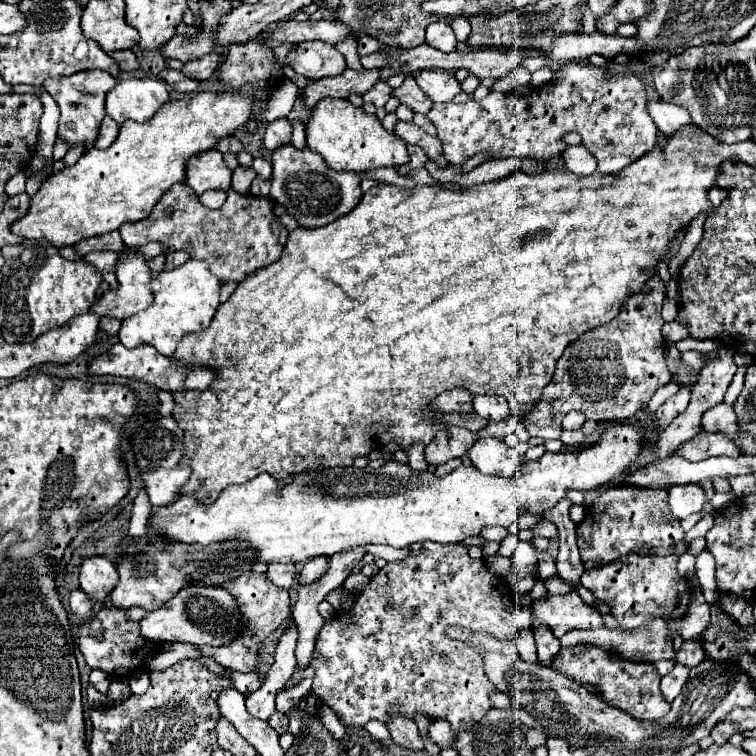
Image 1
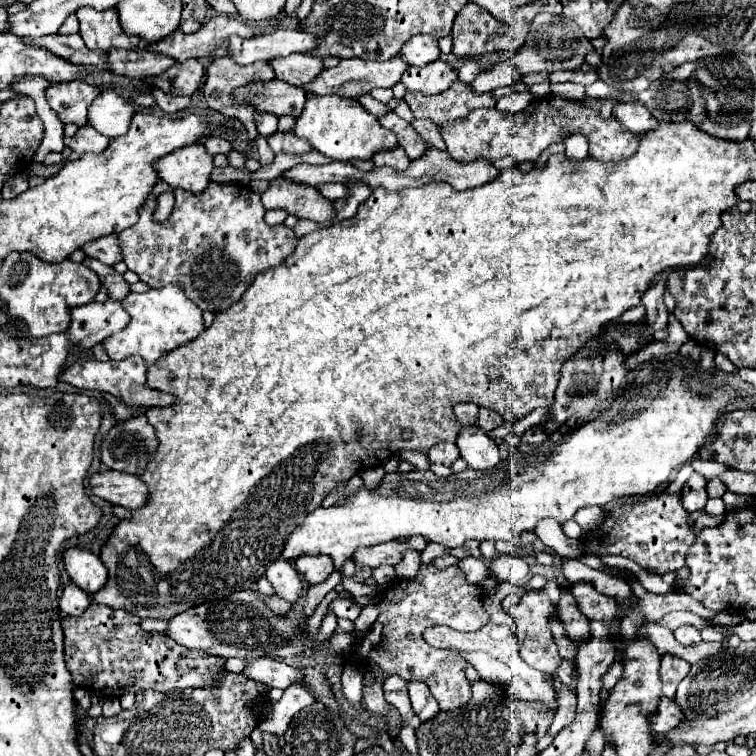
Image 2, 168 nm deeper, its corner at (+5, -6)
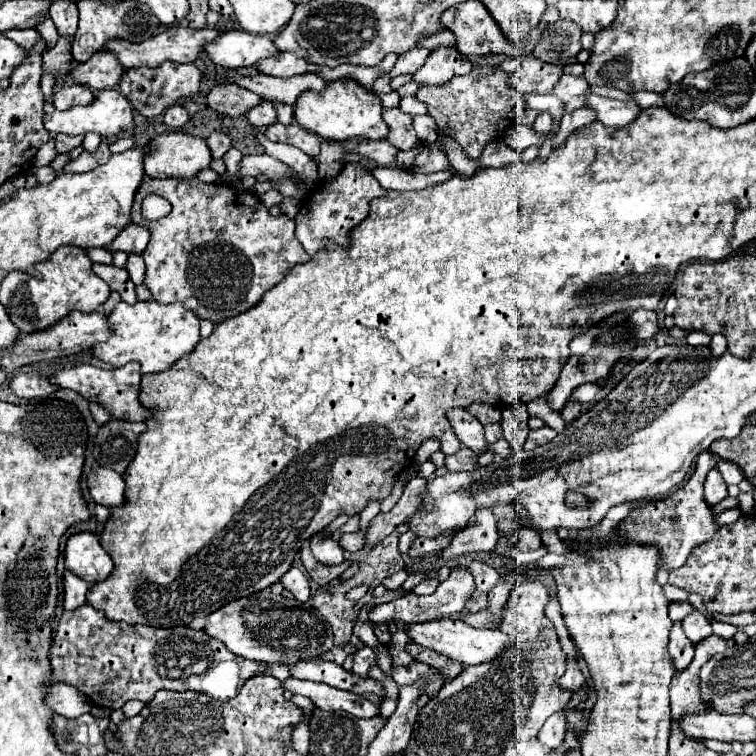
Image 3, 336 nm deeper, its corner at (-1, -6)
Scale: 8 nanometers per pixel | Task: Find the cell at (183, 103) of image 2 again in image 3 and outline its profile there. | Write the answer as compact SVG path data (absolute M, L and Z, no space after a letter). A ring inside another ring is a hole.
M172 105L164 113L164 123L170 127L182 127L188 121L188 111L184 105Z

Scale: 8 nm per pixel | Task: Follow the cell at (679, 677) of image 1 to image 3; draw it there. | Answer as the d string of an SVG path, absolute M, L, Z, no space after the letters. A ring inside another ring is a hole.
M676 623L674 629L670 631L668 653L670 653L670 659L672 659L676 671L686 669L694 657L694 645L690 641L686 641L686 635L684 635L680 623Z

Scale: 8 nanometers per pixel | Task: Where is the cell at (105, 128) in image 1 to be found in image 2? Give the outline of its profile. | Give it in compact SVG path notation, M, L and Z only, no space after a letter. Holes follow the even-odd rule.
M84 125L82 129L78 129L78 133L74 137L64 137L64 145L70 147L72 151L84 155L84 153L102 153L108 147L110 139L96 133L96 129L92 129L90 125Z

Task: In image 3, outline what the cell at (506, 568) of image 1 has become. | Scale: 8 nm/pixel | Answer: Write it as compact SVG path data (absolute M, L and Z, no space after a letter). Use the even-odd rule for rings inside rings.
M456 565L450 573L450 577L446 581L442 581L438 585L438 589L432 593L432 595L426 595L426 597L420 597L416 593L406 593L402 595L400 599L394 599L394 601L388 601L388 603L382 603L382 605L376 605L368 619L378 625L378 623L388 623L388 621L404 621L404 623L418 623L418 621L428 621L432 617L440 617L440 615L446 615L446 613L458 613L464 609L470 593L474 593L474 577L472 573L468 571L468 567L464 565Z

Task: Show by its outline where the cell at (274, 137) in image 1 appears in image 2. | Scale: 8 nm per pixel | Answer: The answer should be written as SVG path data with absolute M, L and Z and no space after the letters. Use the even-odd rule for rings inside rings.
M256 113L256 119L254 119L258 131L262 137L268 137L272 133L276 133L276 125L278 125L278 117L276 115L270 115L270 113Z

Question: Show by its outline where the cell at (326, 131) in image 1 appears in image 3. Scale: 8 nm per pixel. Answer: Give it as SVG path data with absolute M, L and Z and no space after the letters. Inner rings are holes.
M350 79L334 81L322 93L302 93L294 103L294 119L302 129L316 133L324 141L336 143L346 143L350 139L386 139L390 131L382 119L382 103L376 93L366 91Z

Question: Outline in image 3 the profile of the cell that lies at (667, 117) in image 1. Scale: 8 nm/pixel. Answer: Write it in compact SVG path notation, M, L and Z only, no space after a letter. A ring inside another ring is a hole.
M590 95L586 105L596 111L598 121L614 129L622 129L630 125L642 113L642 107L636 101L614 101L614 99L596 97L596 95Z

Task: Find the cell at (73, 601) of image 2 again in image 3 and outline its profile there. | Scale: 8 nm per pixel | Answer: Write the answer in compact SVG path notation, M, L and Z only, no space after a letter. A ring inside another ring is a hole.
M64 573L64 609L72 611L78 609L82 603L86 603L88 595L88 583L76 577L74 573Z

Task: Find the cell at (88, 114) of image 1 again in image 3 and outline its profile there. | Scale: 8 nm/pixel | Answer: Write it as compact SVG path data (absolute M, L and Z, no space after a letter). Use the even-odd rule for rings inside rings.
M64 85L54 93L54 109L66 111L76 105L90 105L94 101L94 93L86 85Z

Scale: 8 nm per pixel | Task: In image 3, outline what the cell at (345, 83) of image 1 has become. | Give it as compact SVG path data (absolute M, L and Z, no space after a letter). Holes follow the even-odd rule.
M226 83L226 85L216 85L210 89L206 103L216 109L222 115L238 117L250 111L254 105L260 105L264 97L258 97L256 93L250 93L248 89L242 89L240 85Z

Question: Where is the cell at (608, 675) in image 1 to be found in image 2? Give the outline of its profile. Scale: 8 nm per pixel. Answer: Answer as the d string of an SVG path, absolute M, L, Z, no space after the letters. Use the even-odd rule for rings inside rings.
M662 697L660 709L658 709L656 717L652 719L652 731L666 733L666 731L678 727L682 721L684 721L684 709L676 703L676 699Z

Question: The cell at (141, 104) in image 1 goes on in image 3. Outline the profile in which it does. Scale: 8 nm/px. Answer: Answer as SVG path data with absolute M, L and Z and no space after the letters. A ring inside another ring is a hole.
M104 89L96 93L92 105L86 107L72 107L68 111L54 111L52 115L44 115L44 127L50 133L66 133L66 135L84 135L88 131L100 133L102 137L130 137L134 129L134 113L130 101L122 97L118 89Z

